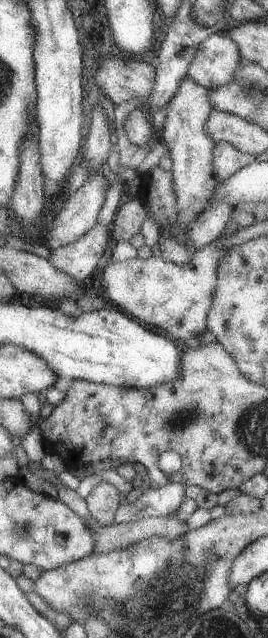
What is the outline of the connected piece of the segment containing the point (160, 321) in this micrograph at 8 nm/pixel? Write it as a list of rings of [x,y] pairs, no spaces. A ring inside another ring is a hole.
[[[215,240],[191,253],[184,264],[164,262],[161,258],[128,259],[110,262],[105,267],[101,281],[106,299],[130,313],[141,323],[158,327],[184,342],[192,336],[198,337],[207,329],[207,312],[217,285],[219,260],[227,255],[226,247],[216,245]]]

